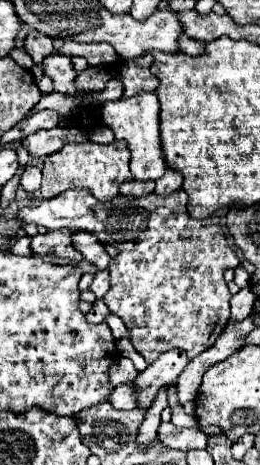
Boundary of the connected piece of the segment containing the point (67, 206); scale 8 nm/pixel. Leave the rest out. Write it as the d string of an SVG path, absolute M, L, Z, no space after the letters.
M81 188L67 190L59 194L57 198L43 200L39 206L33 208L21 208L19 220L37 226L45 226L47 230L81 230L97 234L97 238L103 244L111 244L115 240L115 246L119 250L117 258L109 264L109 276L111 276L111 288L109 294L105 294L105 304L113 314L117 314L131 336L131 344L135 350L145 358L147 364L155 362L159 354L169 352L173 348L185 350L189 358L195 358L197 354L211 348L217 340L217 336L223 332L223 328L229 322L229 290L227 282L223 280L223 274L227 268L237 268L239 258L237 254L227 246L225 234L215 218L209 220L193 220L187 214L187 194L185 190L175 190L169 196L157 196L149 194L143 198L127 198L117 196L111 202L99 202L93 194Z

